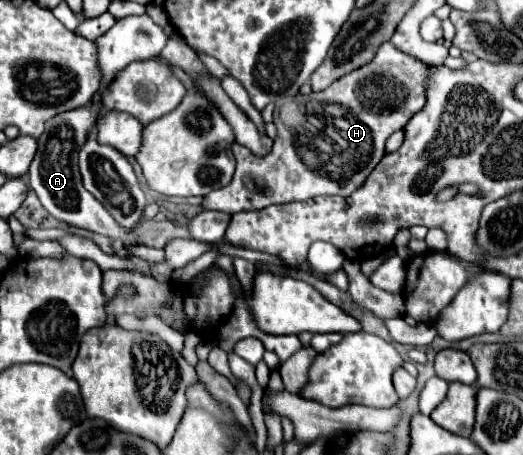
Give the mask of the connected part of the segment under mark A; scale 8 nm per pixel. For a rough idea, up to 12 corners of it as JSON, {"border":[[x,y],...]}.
{"border":[[100,111],[48,119],[30,187],[50,215],[124,245],[136,241],[84,189],[78,153]]}

